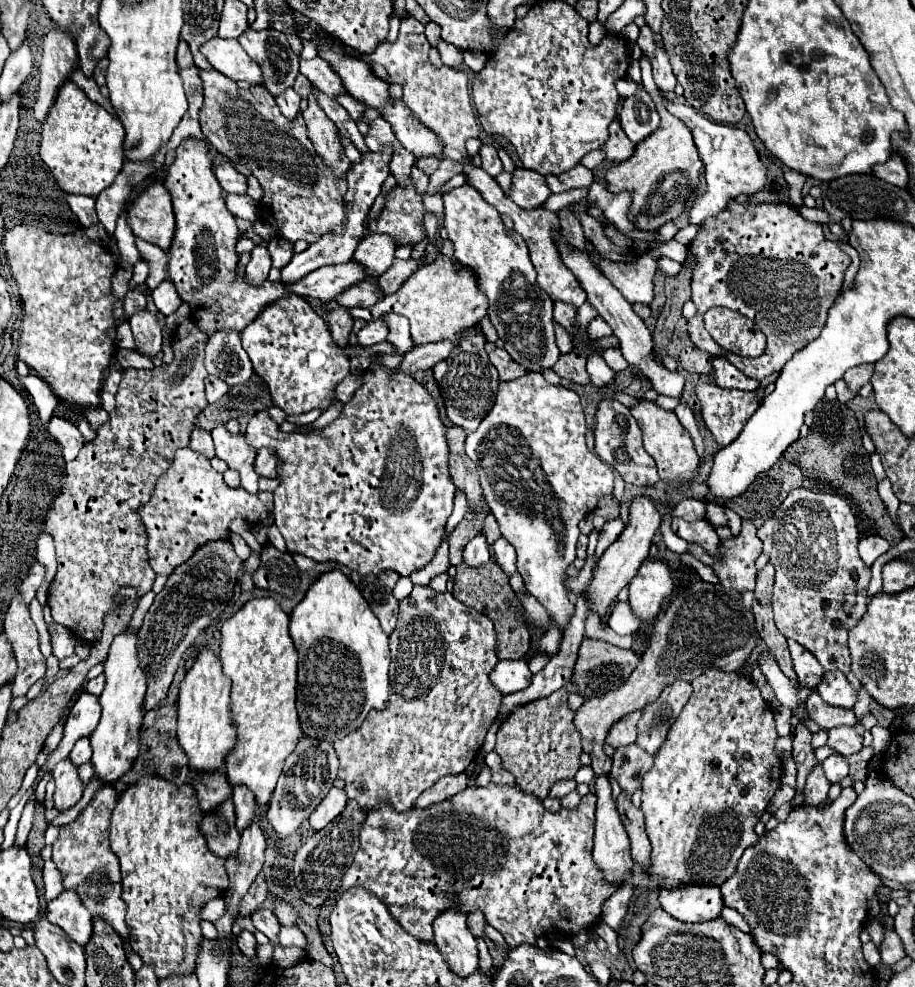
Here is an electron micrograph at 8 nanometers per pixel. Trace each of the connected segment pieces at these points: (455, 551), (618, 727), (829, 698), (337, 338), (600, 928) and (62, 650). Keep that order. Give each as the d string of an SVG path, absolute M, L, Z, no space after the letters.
M462 519L450 537L450 565L462 563L462 549L474 535L476 535L476 523Z
M632 711L626 717L622 717L620 721L616 721L606 735L606 743L612 747L622 747L622 745L634 743L638 719L640 719L640 711Z
M828 671L824 673L820 685L816 687L816 691L820 693L820 697L834 707L842 707L842 709L852 709L858 693L852 689L852 685L848 683L846 675L840 671Z
M322 307L316 309L318 315L326 317L328 325L330 325L330 331L332 331L332 337L334 337L334 343L344 349L348 345L348 335L352 331L352 317L350 313L344 309L344 307L336 307L334 311L328 311L328 315L322 311Z
M599 921L594 928L595 934L605 940L608 945L608 951L614 955L618 956L618 933L609 927L604 921Z
M47 602L43 611L44 620L48 623L48 627L50 627L50 637L52 637L52 649L54 649L54 655L56 655L58 659L64 659L68 657L68 655L72 655L72 653L74 653L76 637L70 633L70 629L66 629L66 627L54 623Z

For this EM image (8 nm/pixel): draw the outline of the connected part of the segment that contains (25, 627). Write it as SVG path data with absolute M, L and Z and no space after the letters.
M16 595L10 601L4 621L4 633L12 643L18 671L14 677L14 697L26 695L28 689L44 677L46 673L46 657L38 645L38 629L30 617L28 605L22 595Z

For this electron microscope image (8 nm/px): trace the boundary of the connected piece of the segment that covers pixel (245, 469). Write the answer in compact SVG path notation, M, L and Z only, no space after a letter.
M216 425L212 429L212 437L216 445L216 457L226 461L230 469L240 473L242 487L248 493L258 493L258 475L254 471L256 451L248 447L242 435L230 435L224 425Z

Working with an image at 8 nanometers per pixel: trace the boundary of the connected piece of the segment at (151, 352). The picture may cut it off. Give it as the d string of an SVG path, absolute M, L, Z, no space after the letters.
M140 311L130 317L130 325L136 339L136 351L148 359L154 359L162 349L162 329L156 317L150 311Z

